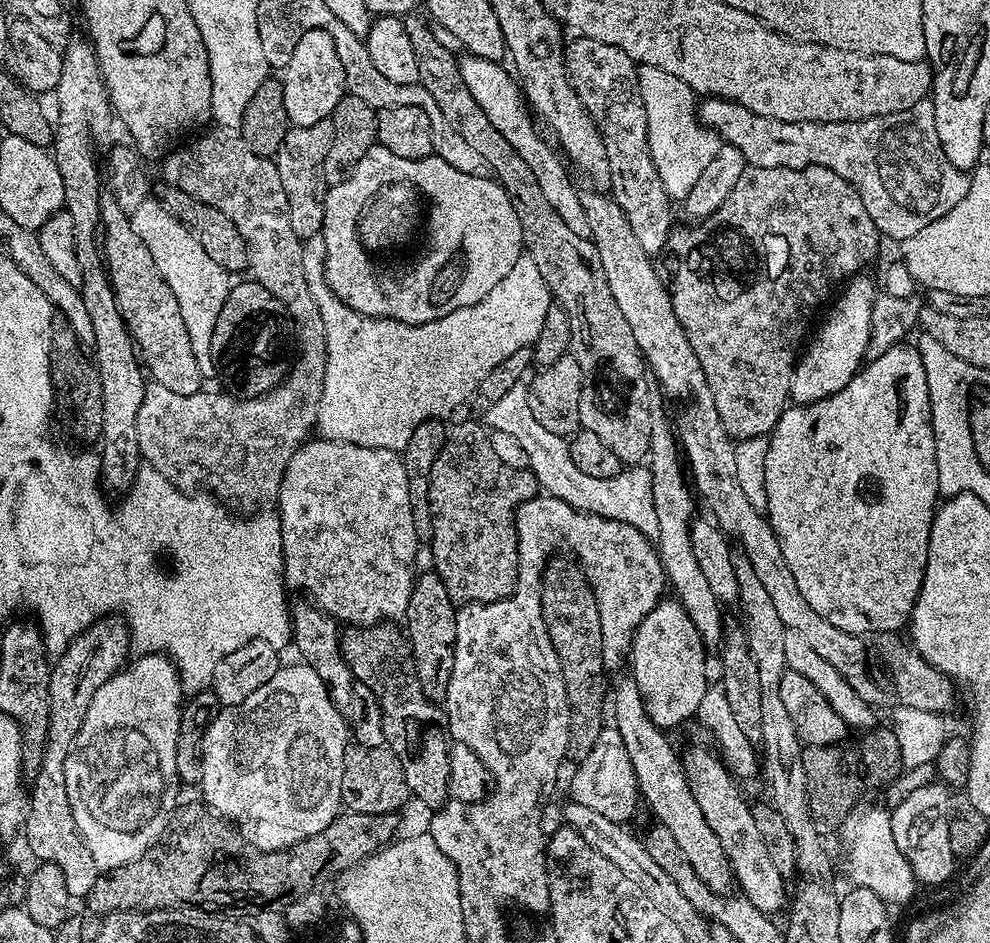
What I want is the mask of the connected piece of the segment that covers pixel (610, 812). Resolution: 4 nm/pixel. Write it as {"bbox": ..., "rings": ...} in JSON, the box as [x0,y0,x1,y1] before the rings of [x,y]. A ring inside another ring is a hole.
{"bbox":[570,726,642,825],"rings":[[[615,726],[601,727],[594,742],[594,750],[590,750],[590,754],[586,754],[586,758],[575,767],[570,800],[590,806],[596,813],[610,818],[612,822],[627,825],[628,819],[635,814],[636,807],[641,806],[642,797],[634,766],[630,766],[630,754],[626,754],[626,742],[622,742],[622,734],[618,734]]]}

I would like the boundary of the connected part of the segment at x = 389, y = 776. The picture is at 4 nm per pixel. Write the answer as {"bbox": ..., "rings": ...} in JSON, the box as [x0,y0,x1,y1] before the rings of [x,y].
{"bbox":[340,743,410,814],"rings":[[[349,743],[344,751],[342,762],[342,794],[340,803],[347,811],[362,814],[386,814],[401,811],[404,803],[410,800],[406,786],[406,774],[402,774],[402,762],[398,762],[387,746],[371,748],[358,743]]]}

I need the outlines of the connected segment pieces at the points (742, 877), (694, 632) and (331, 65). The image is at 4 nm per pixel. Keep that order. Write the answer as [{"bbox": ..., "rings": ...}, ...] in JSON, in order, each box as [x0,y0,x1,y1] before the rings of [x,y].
[{"bbox":[682,748,790,914],"rings":[[[704,748],[690,749],[688,754],[686,752],[683,755],[682,763],[698,806],[706,822],[710,822],[714,834],[718,834],[718,840],[722,842],[722,848],[726,850],[726,856],[732,863],[732,872],[738,886],[741,886],[739,889],[743,896],[758,910],[775,914],[783,904],[785,907],[790,896],[789,889],[788,892],[784,889],[786,877],[780,873],[778,866],[774,866],[770,853],[766,851],[766,842],[754,822],[752,804],[744,801],[739,786],[734,782],[733,773],[715,751],[707,752]]]},{"bbox":[630,598,710,730],"rings":[[[675,598],[661,599],[660,603],[654,606],[654,610],[650,610],[650,614],[646,614],[646,618],[642,618],[642,622],[637,626],[636,633],[632,635],[630,649],[630,664],[632,660],[630,678],[642,694],[642,702],[646,706],[648,716],[659,728],[673,730],[672,728],[696,716],[699,702],[710,687],[708,664],[704,661],[704,655],[706,655],[706,649],[698,632],[698,626],[694,626],[694,622],[690,620],[690,614]]]},{"bbox":[282,28,346,127],"rings":[[[320,28],[301,32],[290,54],[290,62],[282,69],[282,83],[286,114],[291,127],[314,126],[314,122],[329,119],[338,102],[346,94],[342,58],[338,58],[334,38],[330,38],[330,34],[326,34]]]}]

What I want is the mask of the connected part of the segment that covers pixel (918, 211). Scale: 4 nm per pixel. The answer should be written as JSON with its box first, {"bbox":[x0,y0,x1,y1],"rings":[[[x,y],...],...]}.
{"bbox":[698,98,970,242],"rings":[[[719,98],[705,99],[699,105],[698,115],[707,127],[718,133],[723,143],[732,144],[741,152],[744,156],[745,165],[753,168],[807,168],[809,164],[817,164],[823,168],[834,170],[834,174],[846,178],[858,190],[858,194],[862,198],[862,206],[866,206],[866,211],[870,213],[870,218],[874,218],[874,226],[879,230],[881,237],[888,239],[889,236],[893,242],[910,238],[910,234],[918,234],[918,230],[922,230],[922,226],[930,226],[930,222],[934,222],[938,218],[942,218],[942,214],[954,210],[954,206],[958,206],[958,202],[962,202],[962,198],[966,198],[966,190],[970,179],[969,173],[956,168],[954,162],[950,162],[950,158],[946,158],[946,154],[942,154],[942,142],[938,142],[938,130],[934,126],[934,106],[931,99],[918,102],[914,106],[910,106],[910,110],[902,110],[898,114],[886,114],[885,116],[875,116],[865,120],[847,120],[841,124],[782,122],[778,118],[766,118],[762,114],[754,114],[750,110],[746,110],[746,106]]]}

